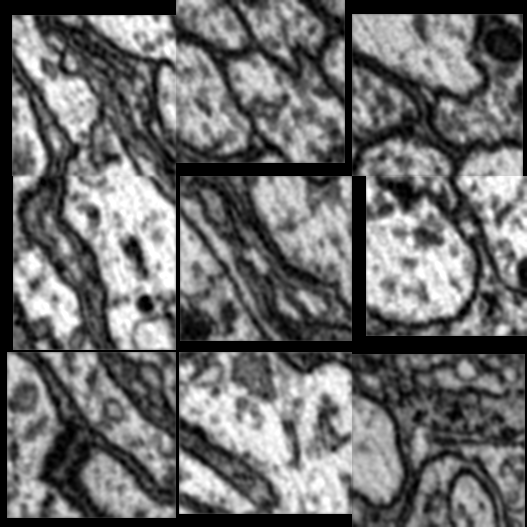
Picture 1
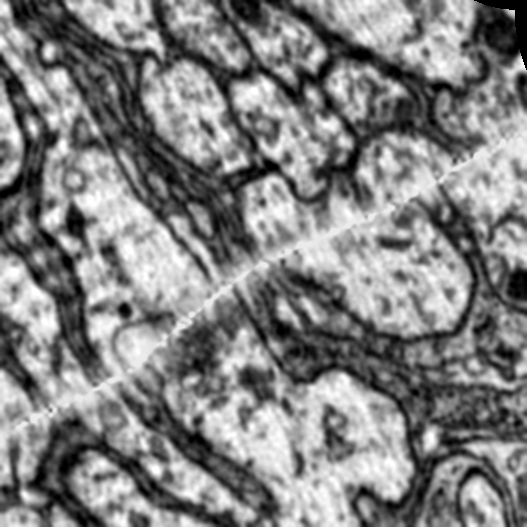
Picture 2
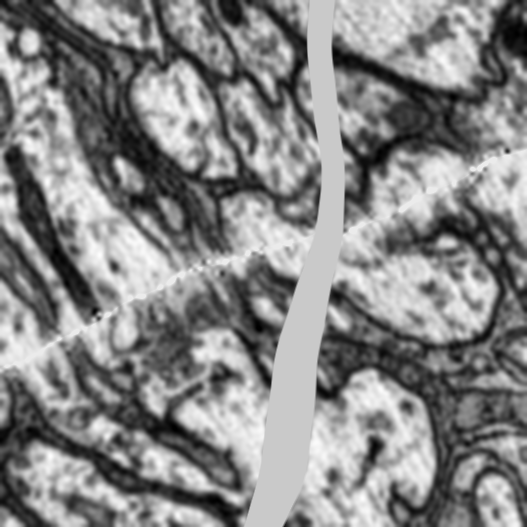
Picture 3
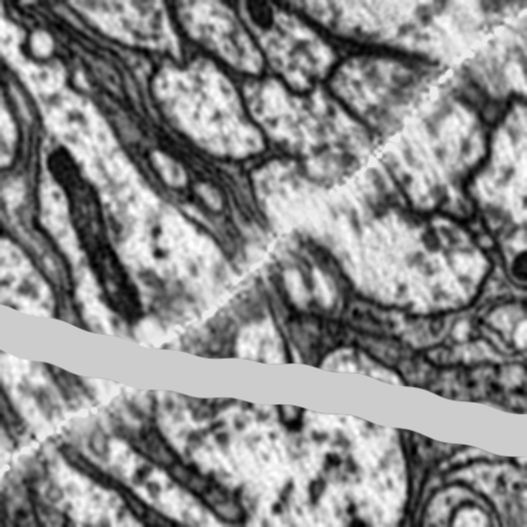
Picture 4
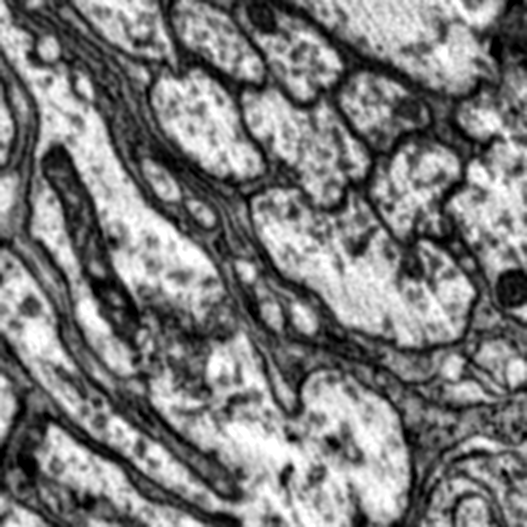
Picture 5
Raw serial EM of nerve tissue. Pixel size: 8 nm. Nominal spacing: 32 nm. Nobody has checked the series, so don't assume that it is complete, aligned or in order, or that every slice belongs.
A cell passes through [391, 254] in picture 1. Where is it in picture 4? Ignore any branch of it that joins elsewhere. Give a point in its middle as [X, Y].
[431, 265]

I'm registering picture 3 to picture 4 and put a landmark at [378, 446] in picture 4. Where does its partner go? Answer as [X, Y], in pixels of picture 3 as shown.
[413, 425]

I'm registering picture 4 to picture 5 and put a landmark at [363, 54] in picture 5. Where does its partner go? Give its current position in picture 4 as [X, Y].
[358, 45]

